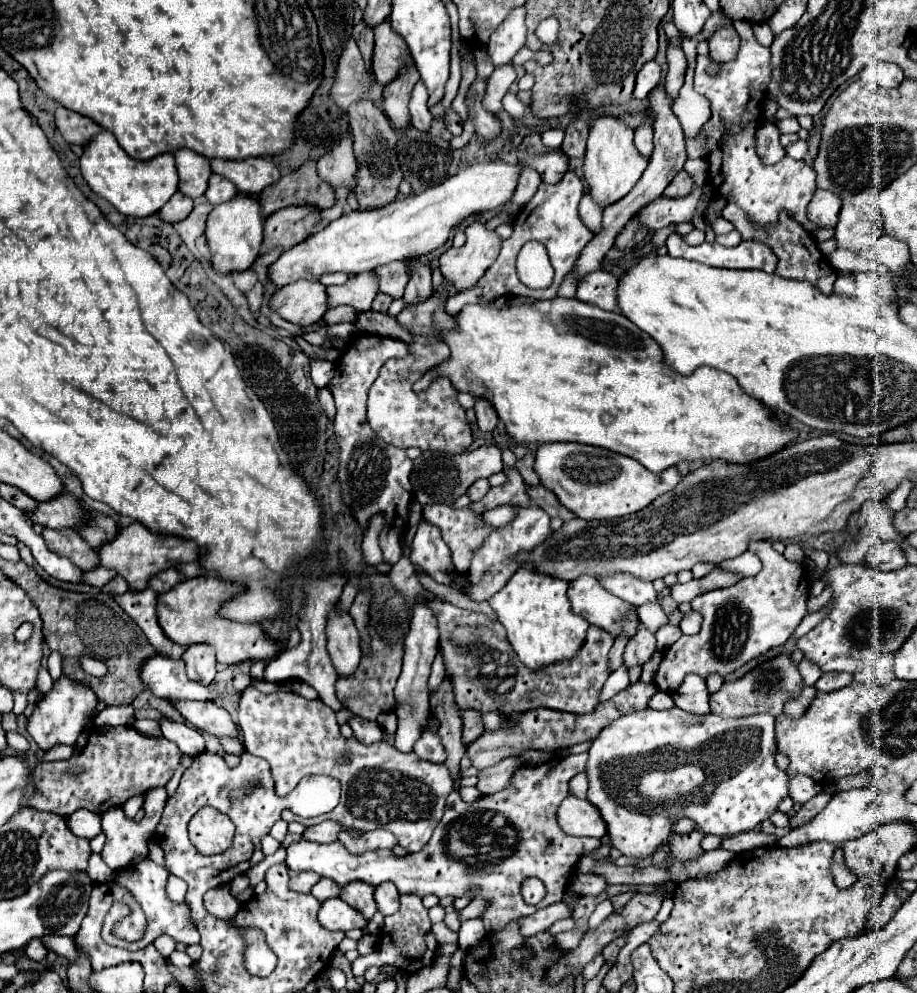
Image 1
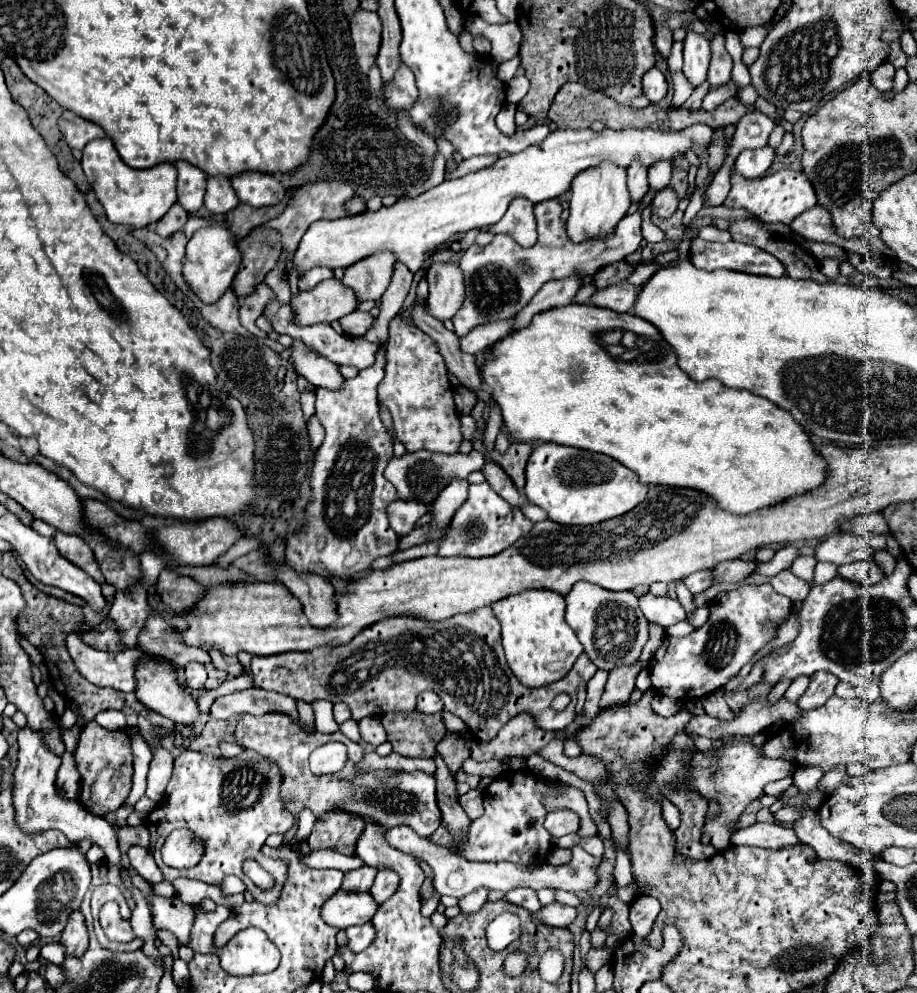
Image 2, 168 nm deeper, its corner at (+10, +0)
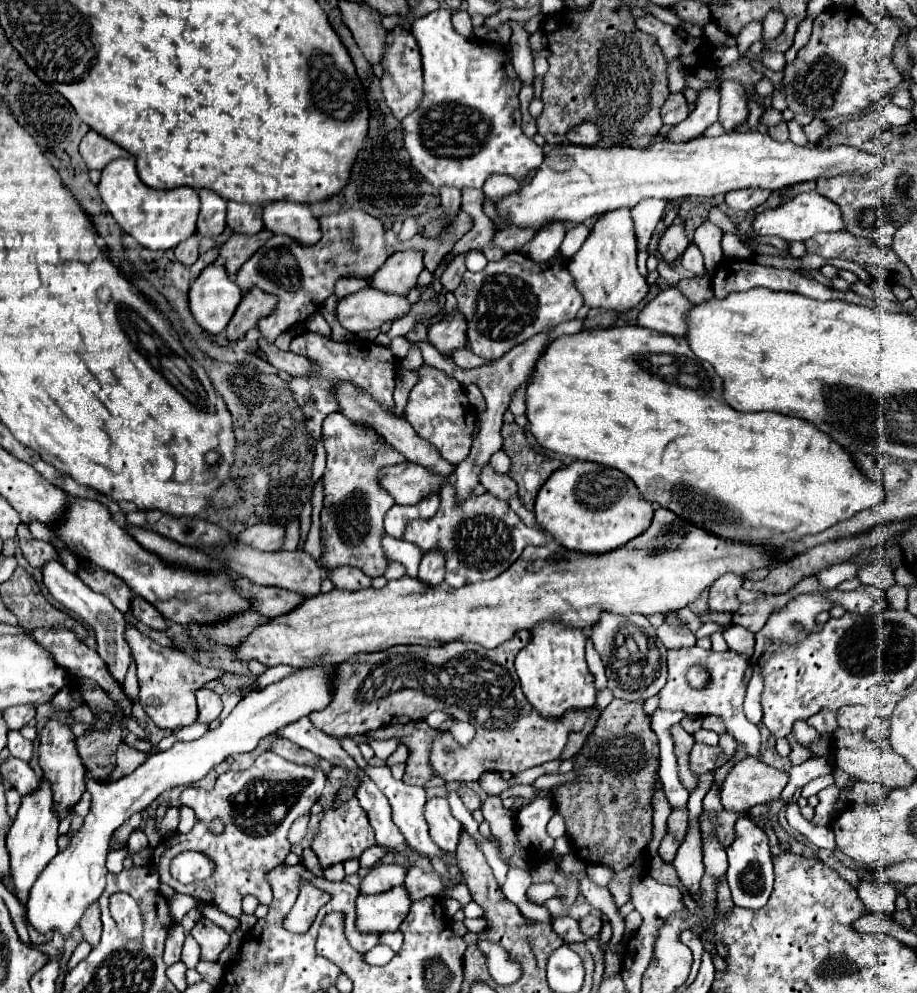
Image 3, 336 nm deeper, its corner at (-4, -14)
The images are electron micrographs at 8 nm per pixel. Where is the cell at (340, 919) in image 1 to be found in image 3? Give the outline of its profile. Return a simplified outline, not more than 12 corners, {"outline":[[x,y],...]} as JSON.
{"outline":[[402,885],[358,895],[358,931],[396,931],[410,911]]}

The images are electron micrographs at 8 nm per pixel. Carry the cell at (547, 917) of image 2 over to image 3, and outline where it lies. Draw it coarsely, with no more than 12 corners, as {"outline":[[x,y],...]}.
{"outline":[[596,915],[580,919],[580,931],[594,937],[602,927]]}

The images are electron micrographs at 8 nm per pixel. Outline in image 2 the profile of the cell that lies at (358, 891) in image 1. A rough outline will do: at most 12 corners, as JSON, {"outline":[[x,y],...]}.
{"outline":[[376,867],[344,873],[342,889],[370,889]]}

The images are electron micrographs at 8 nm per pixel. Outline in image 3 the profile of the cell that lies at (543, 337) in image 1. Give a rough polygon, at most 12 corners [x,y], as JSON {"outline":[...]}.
{"outline":[[562,335],[548,451],[780,549],[878,505],[812,423],[740,413],[684,337]]}

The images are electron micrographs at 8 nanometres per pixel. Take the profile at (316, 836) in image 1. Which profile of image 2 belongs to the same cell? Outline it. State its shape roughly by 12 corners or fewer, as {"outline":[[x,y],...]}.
{"outline":[[334,809],[318,817],[308,845],[352,855],[364,821]]}

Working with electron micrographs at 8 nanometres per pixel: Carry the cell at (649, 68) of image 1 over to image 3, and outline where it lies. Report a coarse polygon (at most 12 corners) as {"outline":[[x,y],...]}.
{"outline":[[668,95],[662,121],[678,125],[688,117],[684,95]]}

